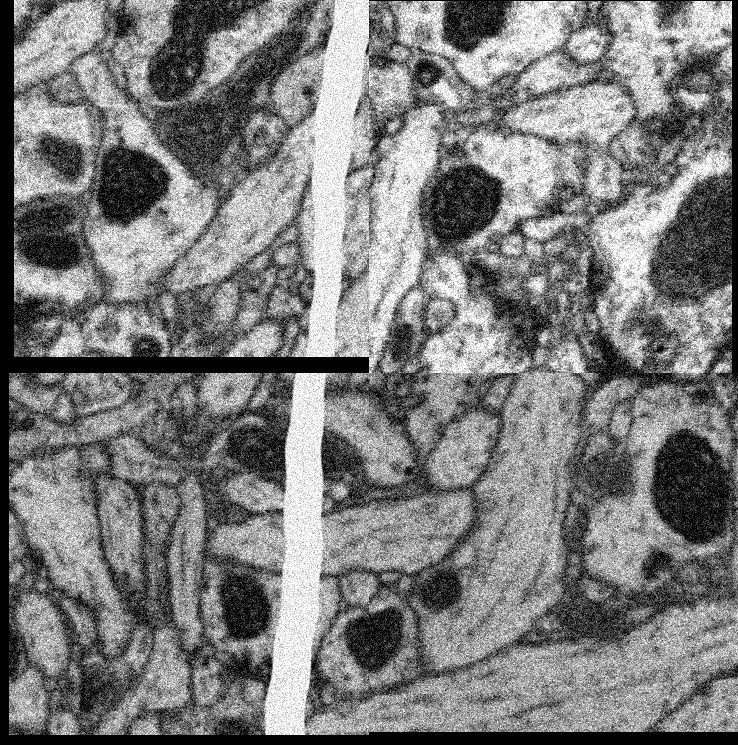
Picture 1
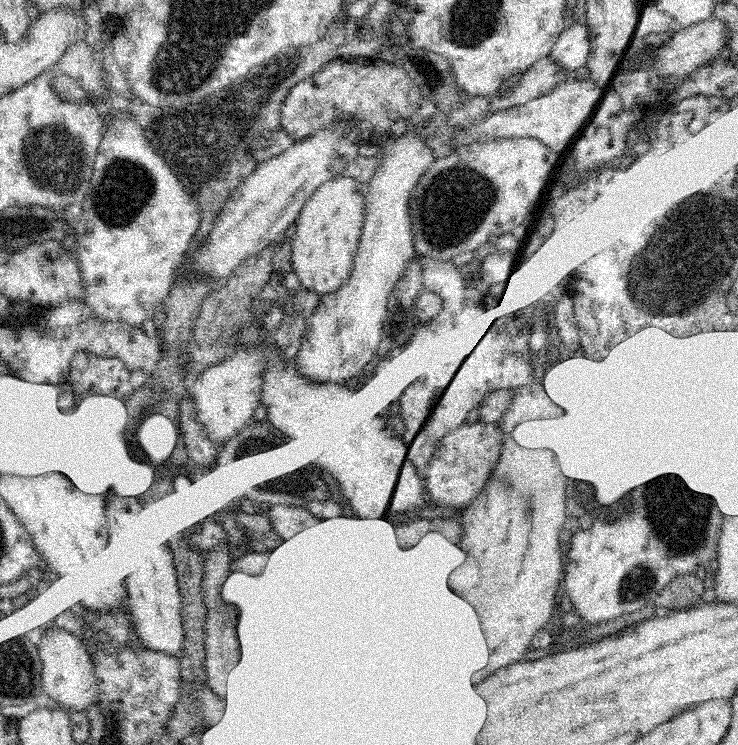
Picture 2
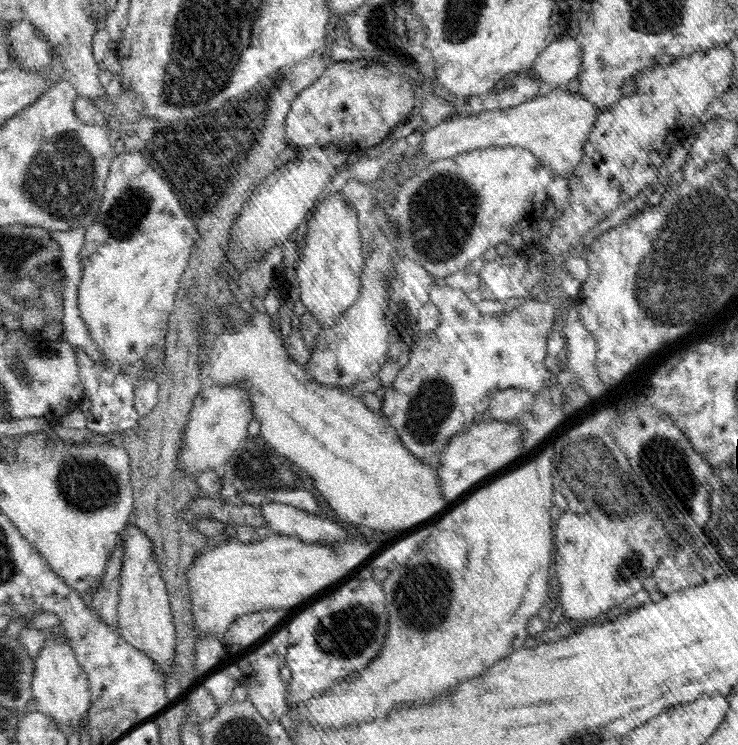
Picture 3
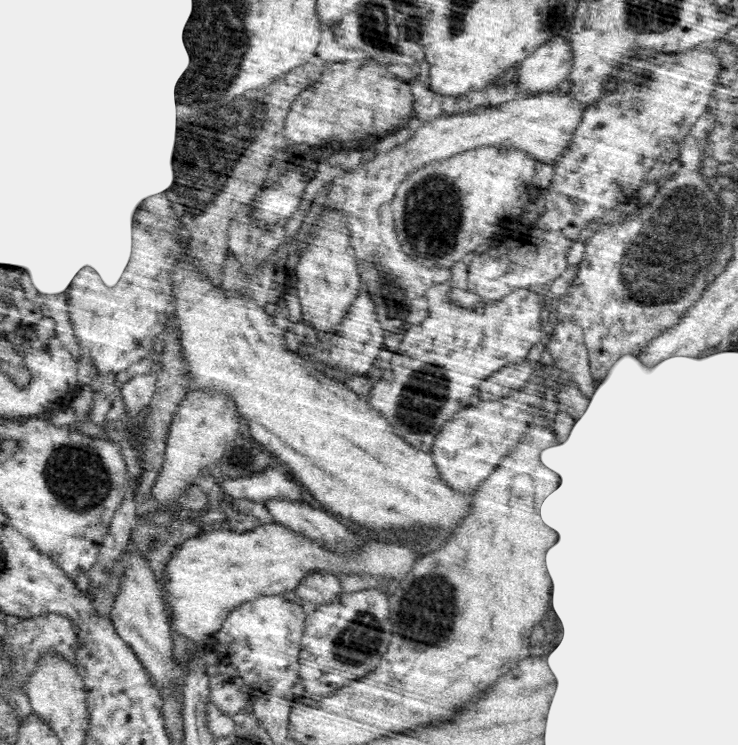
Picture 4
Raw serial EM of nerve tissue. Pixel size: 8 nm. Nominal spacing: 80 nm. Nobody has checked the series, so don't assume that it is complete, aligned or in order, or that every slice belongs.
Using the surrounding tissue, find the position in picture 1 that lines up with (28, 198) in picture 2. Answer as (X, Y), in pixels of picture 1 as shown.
(32, 196)

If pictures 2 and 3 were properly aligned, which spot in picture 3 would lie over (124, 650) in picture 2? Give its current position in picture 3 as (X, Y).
(115, 646)

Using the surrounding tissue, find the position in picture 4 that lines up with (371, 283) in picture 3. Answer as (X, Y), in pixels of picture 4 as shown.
(367, 277)

